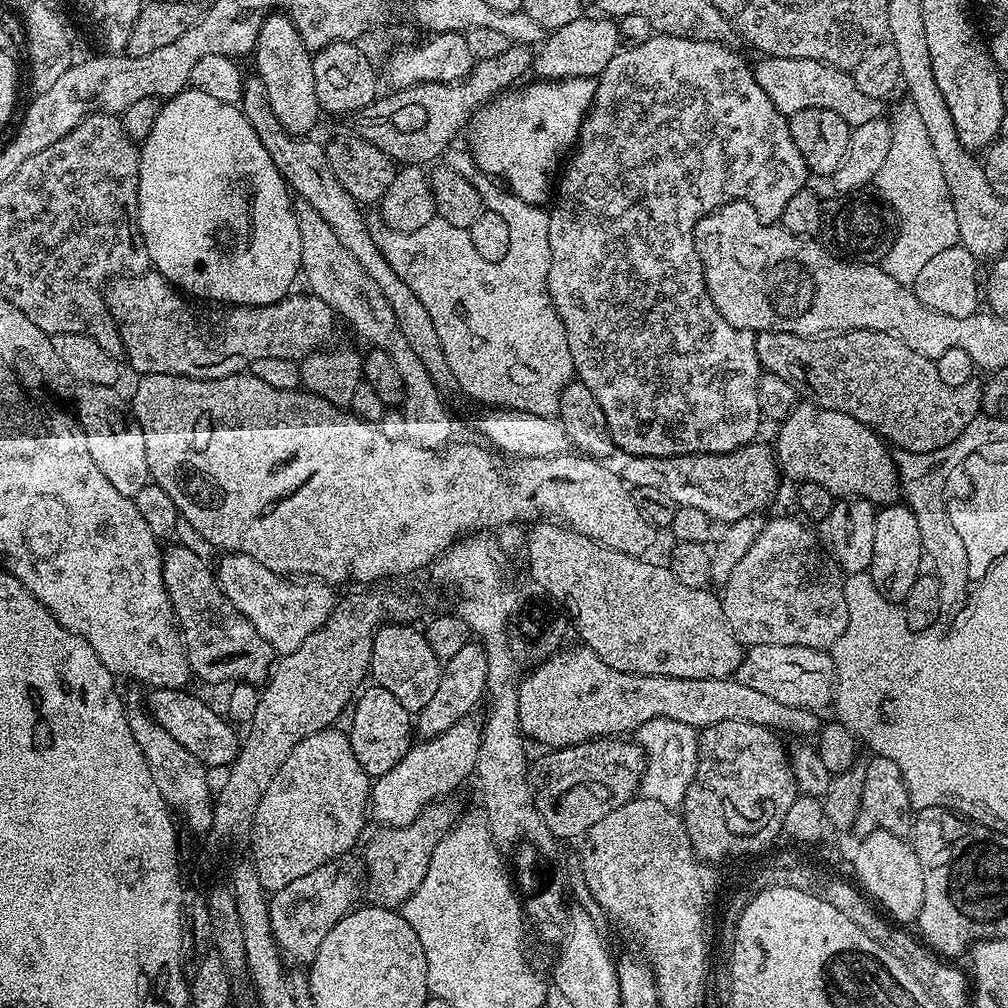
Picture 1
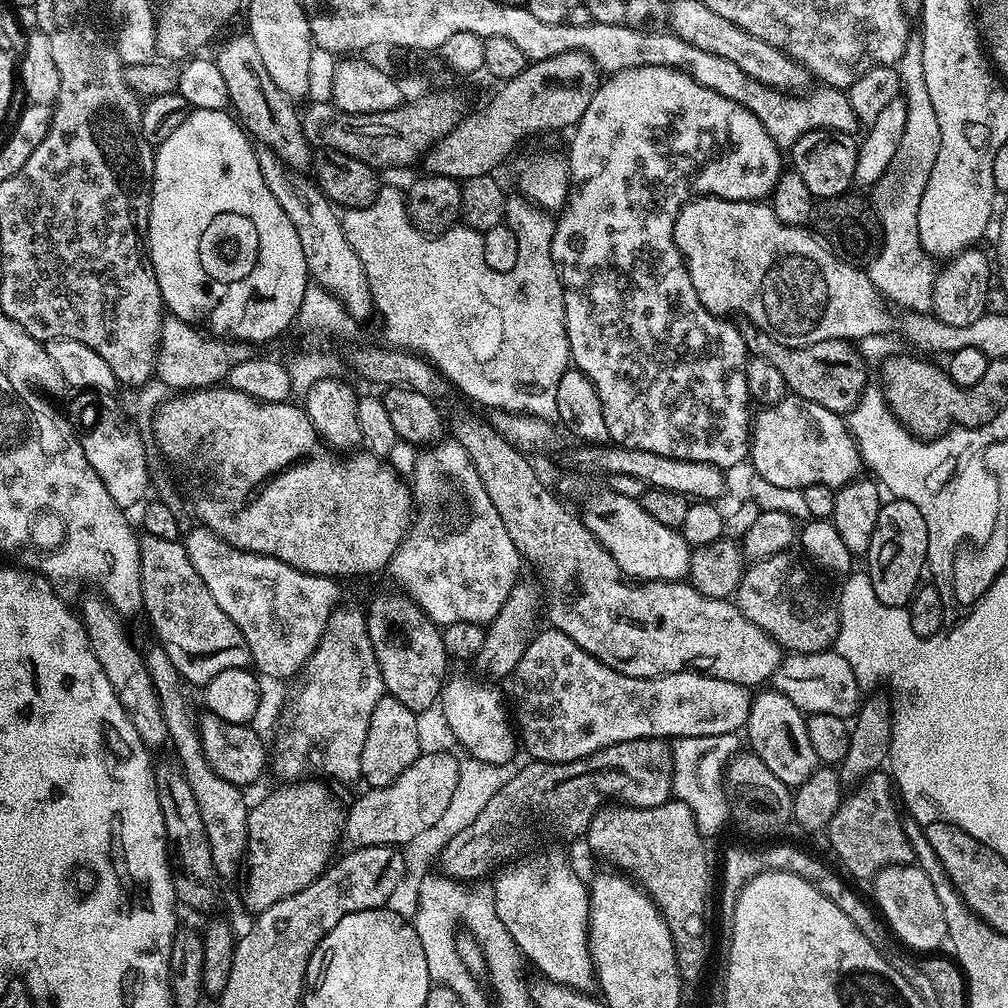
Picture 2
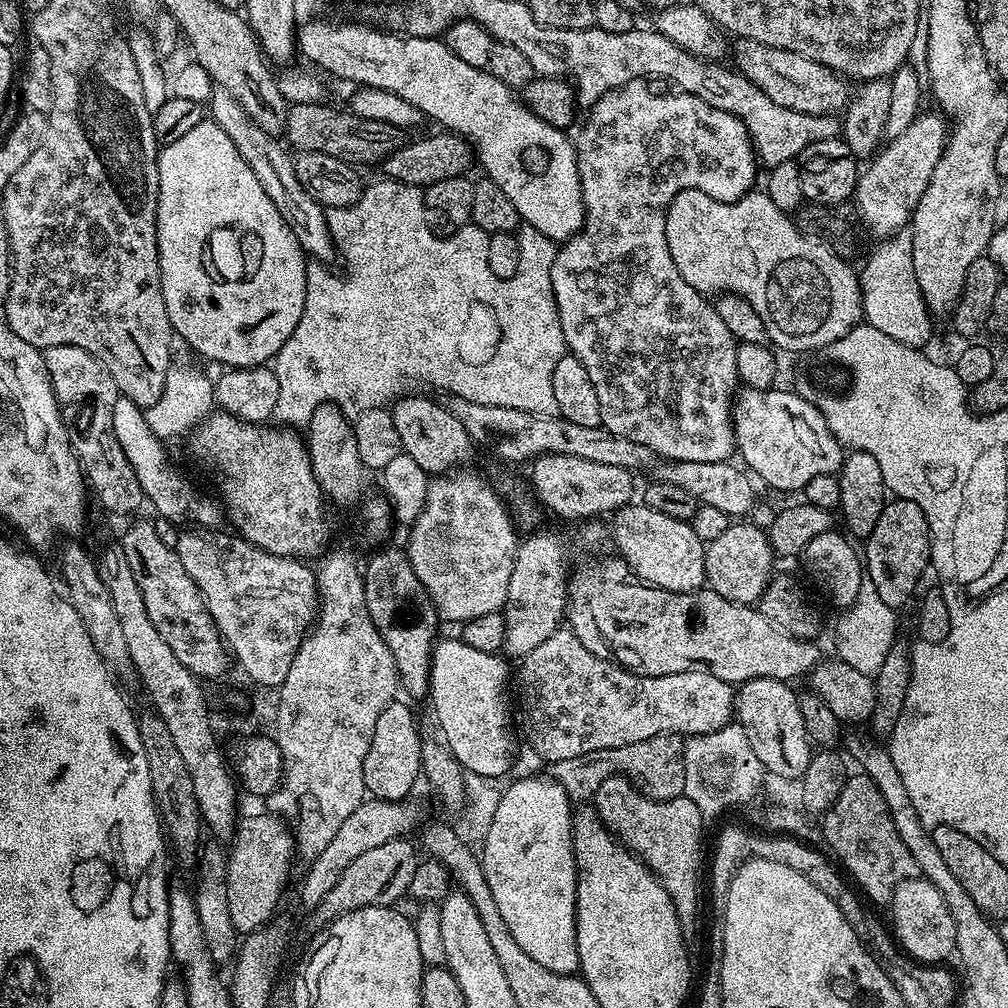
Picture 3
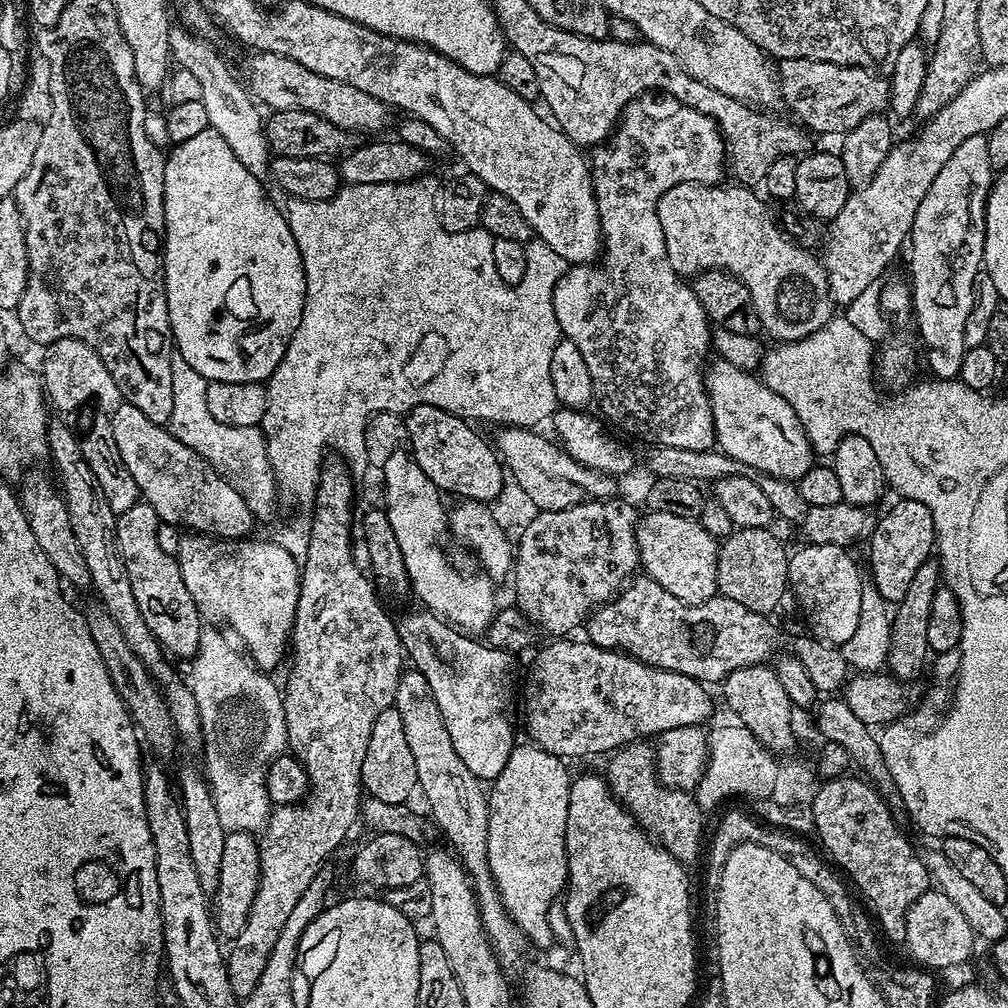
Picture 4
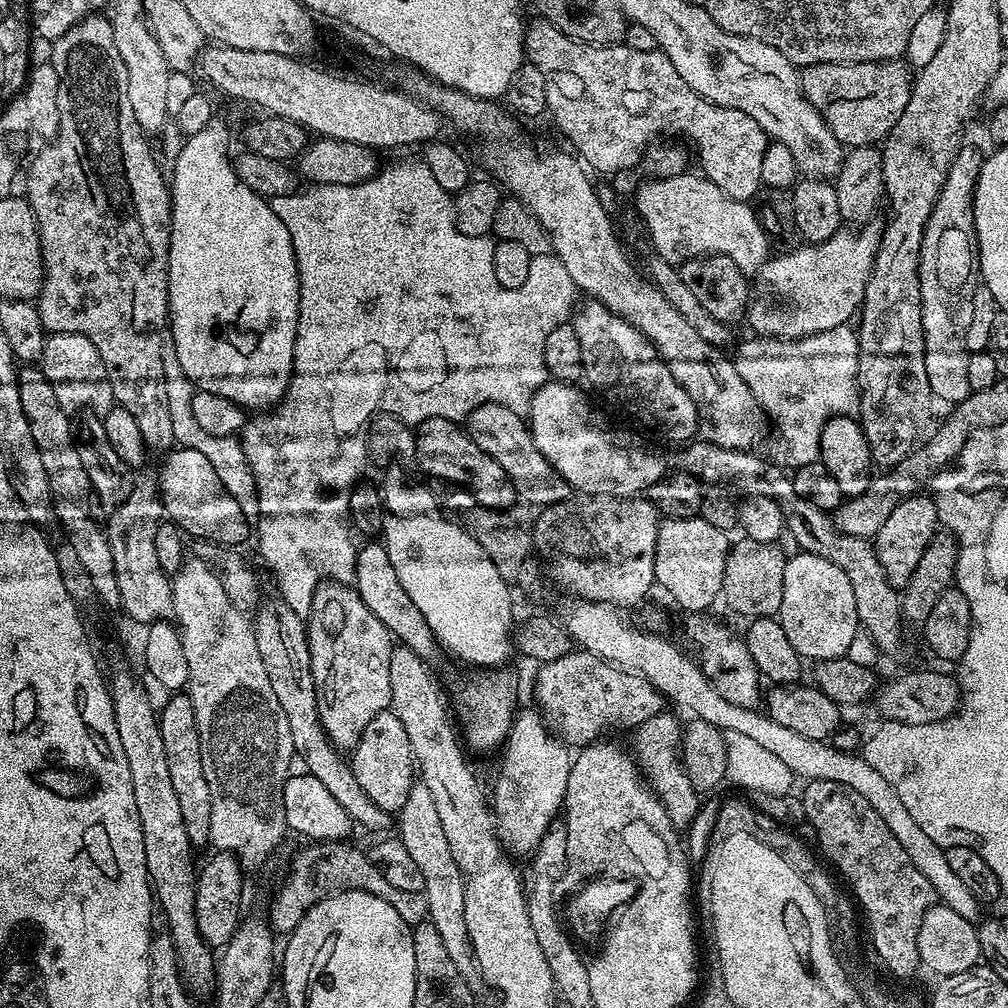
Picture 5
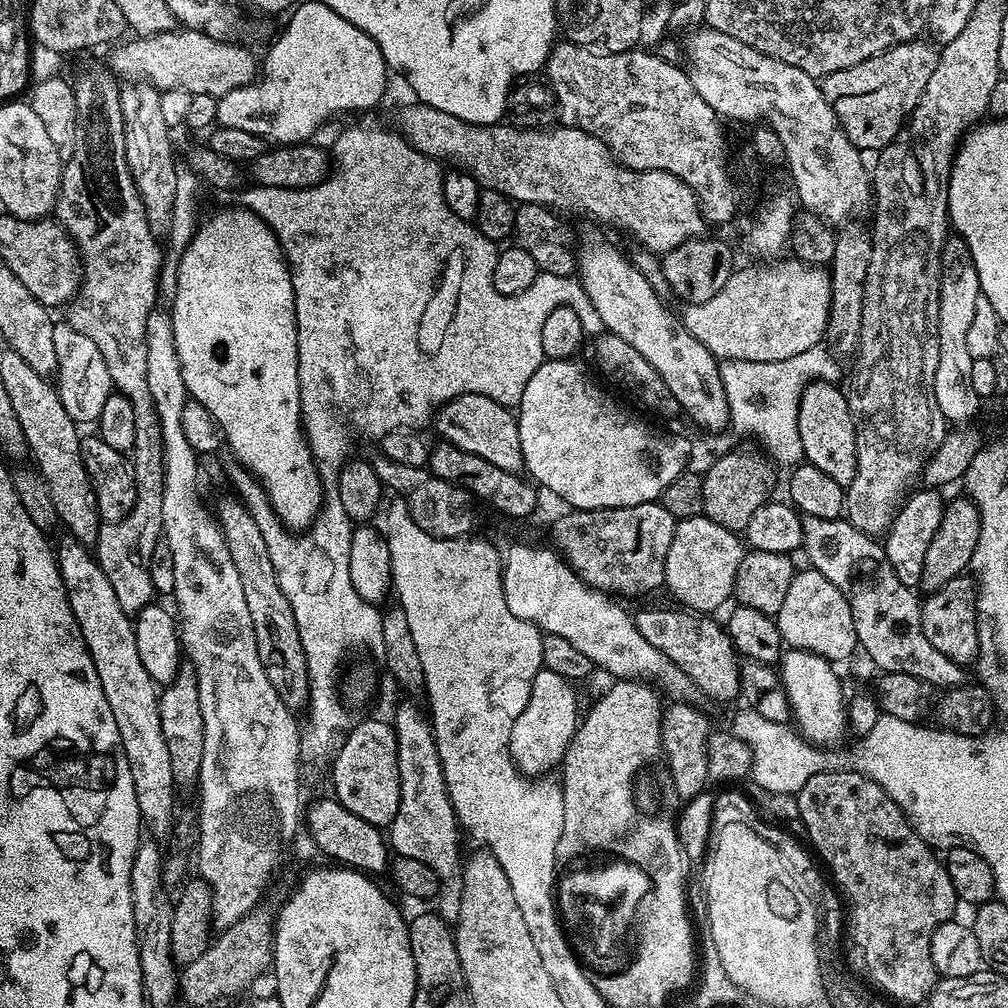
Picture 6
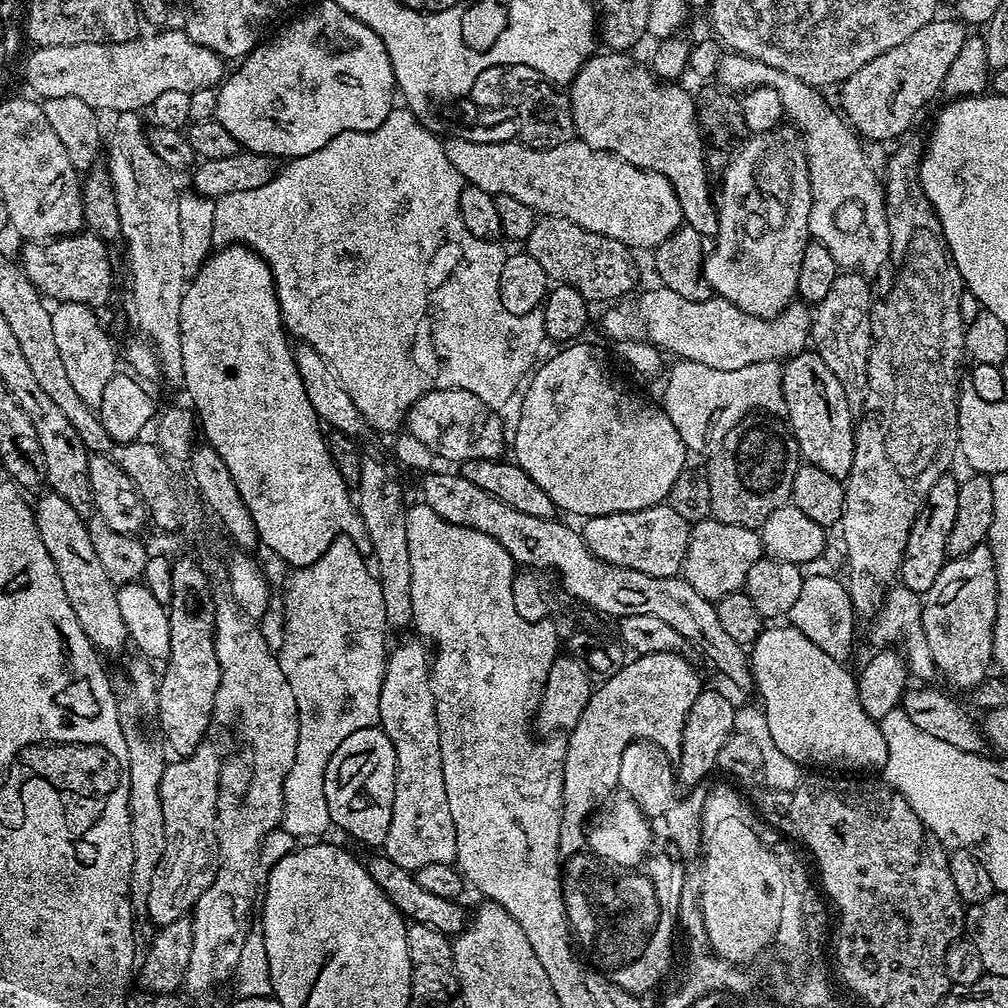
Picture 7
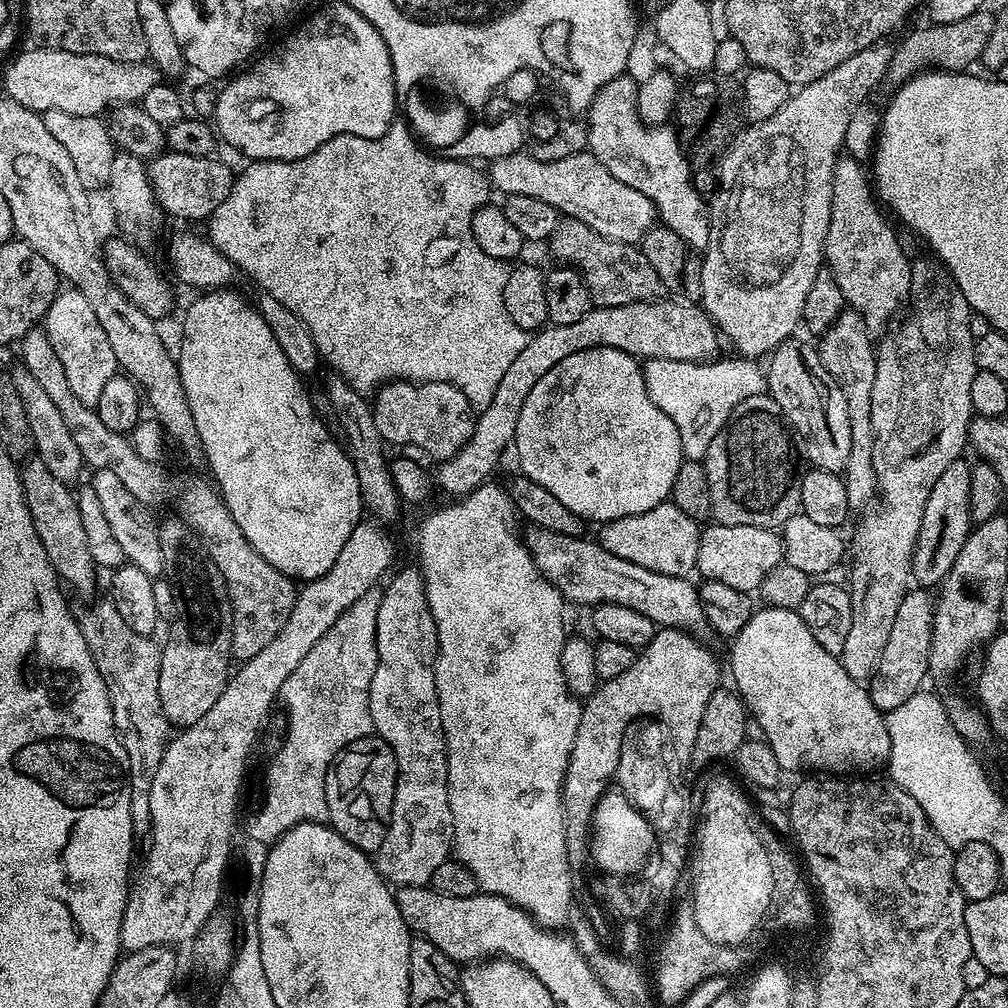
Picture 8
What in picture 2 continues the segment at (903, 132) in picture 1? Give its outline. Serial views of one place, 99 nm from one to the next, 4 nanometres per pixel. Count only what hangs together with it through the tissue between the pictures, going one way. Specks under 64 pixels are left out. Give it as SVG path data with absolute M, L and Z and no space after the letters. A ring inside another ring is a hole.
M918 34L909 35L898 71L901 97L906 102L906 127L903 130L902 142L898 142L898 154L894 154L894 162L890 162L886 174L882 174L882 178L871 189L870 200L876 213L880 215L884 242L880 246L880 253L872 257L866 271L882 296L902 304L908 308L906 310L922 314L932 306L936 265L934 266L935 261L921 244L918 208L930 178L930 170L937 161L941 131L938 130L934 106L931 105L930 94L927 93L925 70L922 67L922 42Z

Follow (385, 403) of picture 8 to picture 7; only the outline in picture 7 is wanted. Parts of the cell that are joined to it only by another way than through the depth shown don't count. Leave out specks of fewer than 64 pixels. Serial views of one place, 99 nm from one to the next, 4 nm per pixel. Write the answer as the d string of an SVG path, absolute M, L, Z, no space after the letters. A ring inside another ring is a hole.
M447 388L422 394L406 417L406 432L428 446L440 460L499 460L506 452L504 424L497 413L482 398L470 394L470 390Z

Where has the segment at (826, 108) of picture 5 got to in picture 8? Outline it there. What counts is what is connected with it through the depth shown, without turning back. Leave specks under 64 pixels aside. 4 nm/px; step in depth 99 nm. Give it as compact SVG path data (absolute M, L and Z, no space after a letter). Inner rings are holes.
M983 8L960 18L957 22L946 24L925 24L926 26L912 31L899 45L895 45L892 61L888 67L887 79L899 86L918 72L936 69L941 71L965 71L976 64L983 54L984 46L995 24L995 15Z

